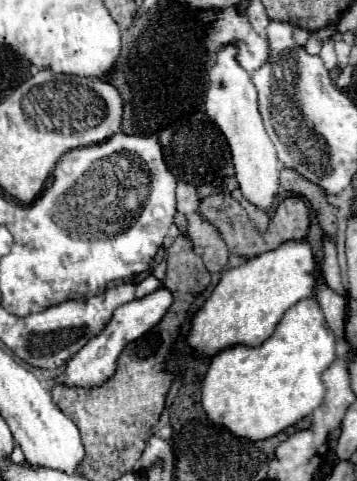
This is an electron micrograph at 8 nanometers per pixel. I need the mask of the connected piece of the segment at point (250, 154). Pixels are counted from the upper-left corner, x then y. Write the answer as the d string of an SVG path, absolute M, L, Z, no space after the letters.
M237 42L223 46L215 54L215 64L207 72L205 112L211 118L211 122L215 122L217 128L223 132L231 148L235 178L239 182L243 196L259 208L271 208L279 192L281 162L263 126L263 118L259 114L259 104L257 104L257 88L253 84L253 78L247 70L239 66Z

